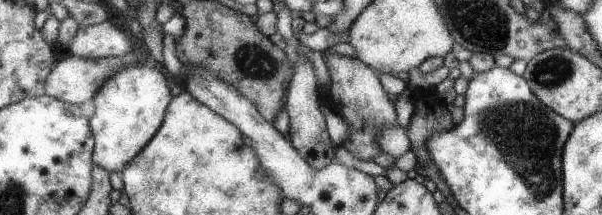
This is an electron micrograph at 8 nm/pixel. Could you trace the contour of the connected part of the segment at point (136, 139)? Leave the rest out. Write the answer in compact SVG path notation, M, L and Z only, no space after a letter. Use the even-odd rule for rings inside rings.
M131 62L104 82L92 98L94 111L89 121L91 133L95 135L94 161L109 173L119 174L155 136L171 102L164 76L152 66Z

